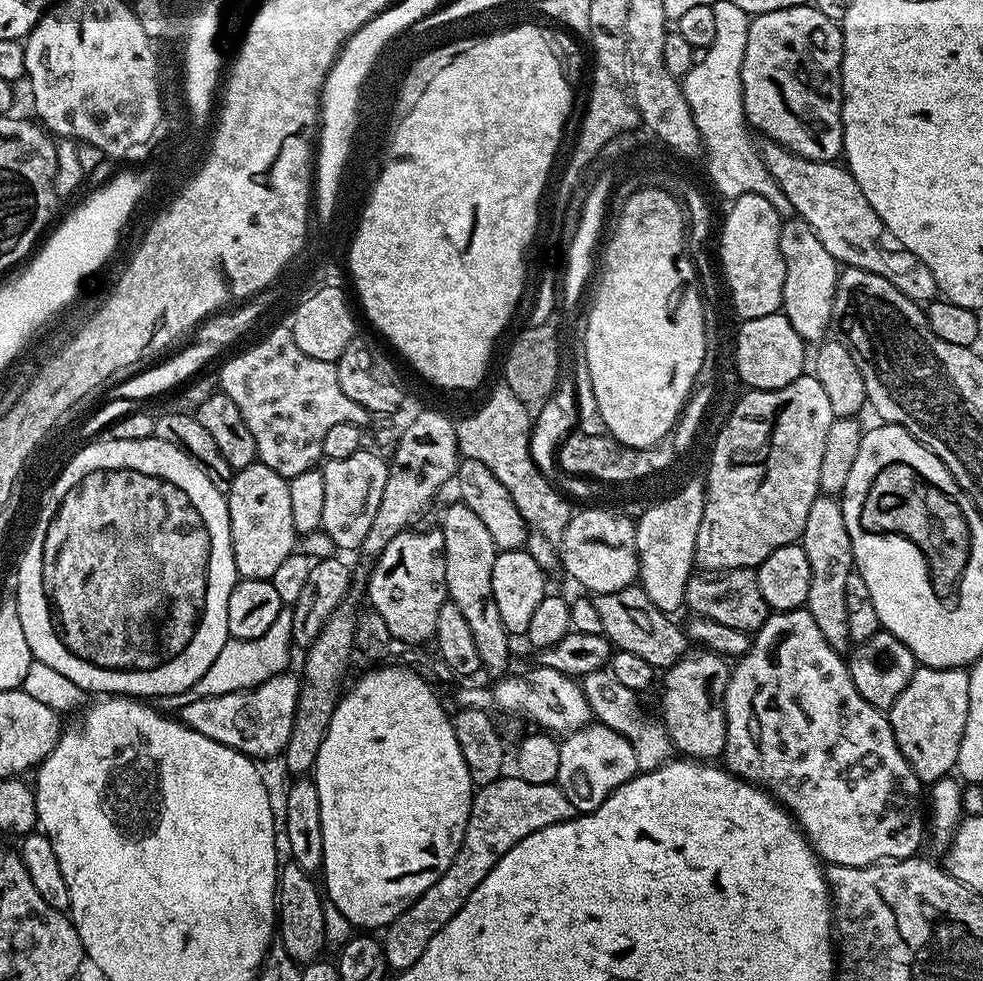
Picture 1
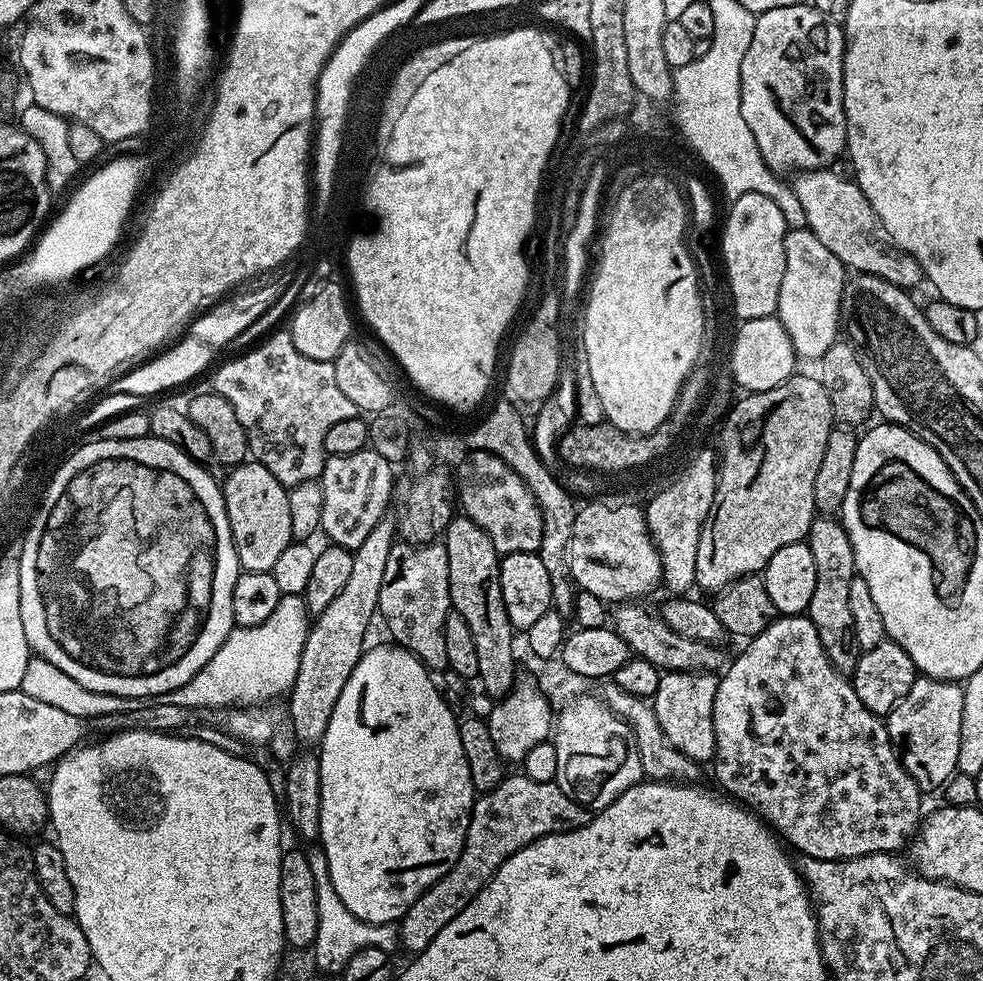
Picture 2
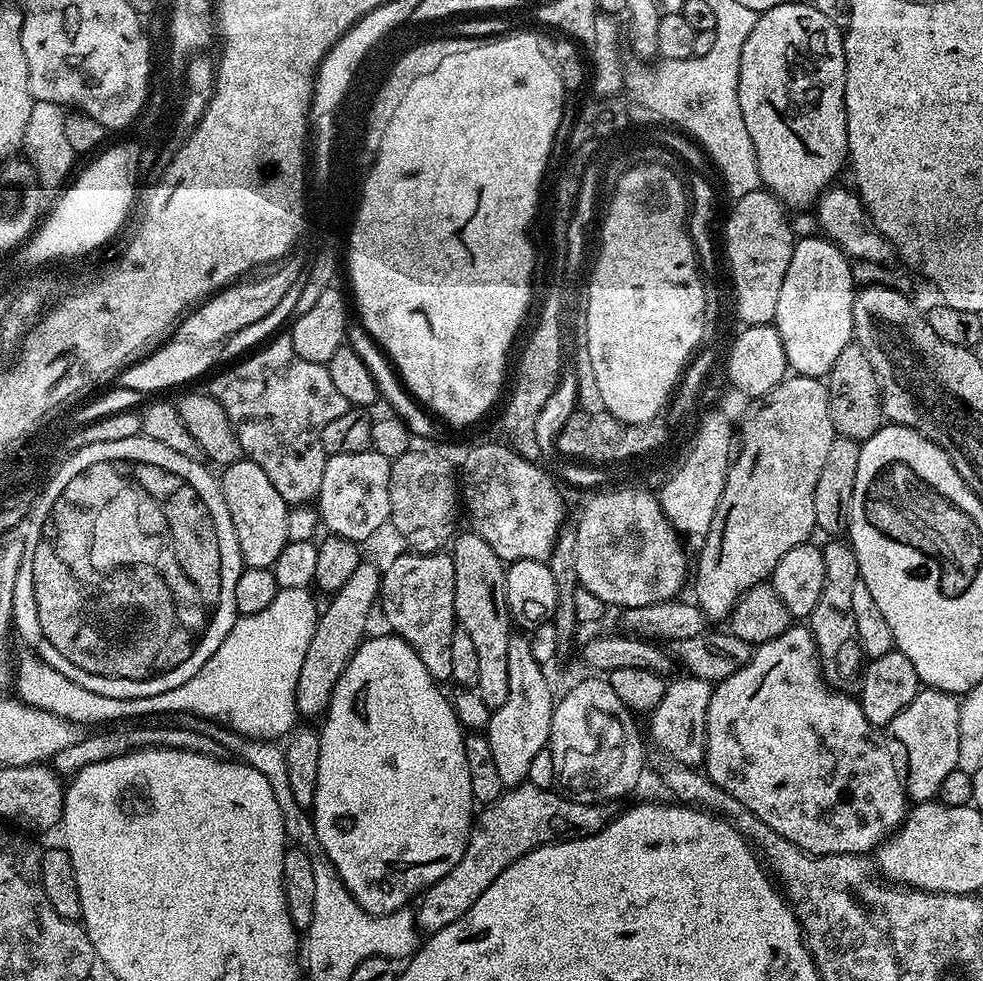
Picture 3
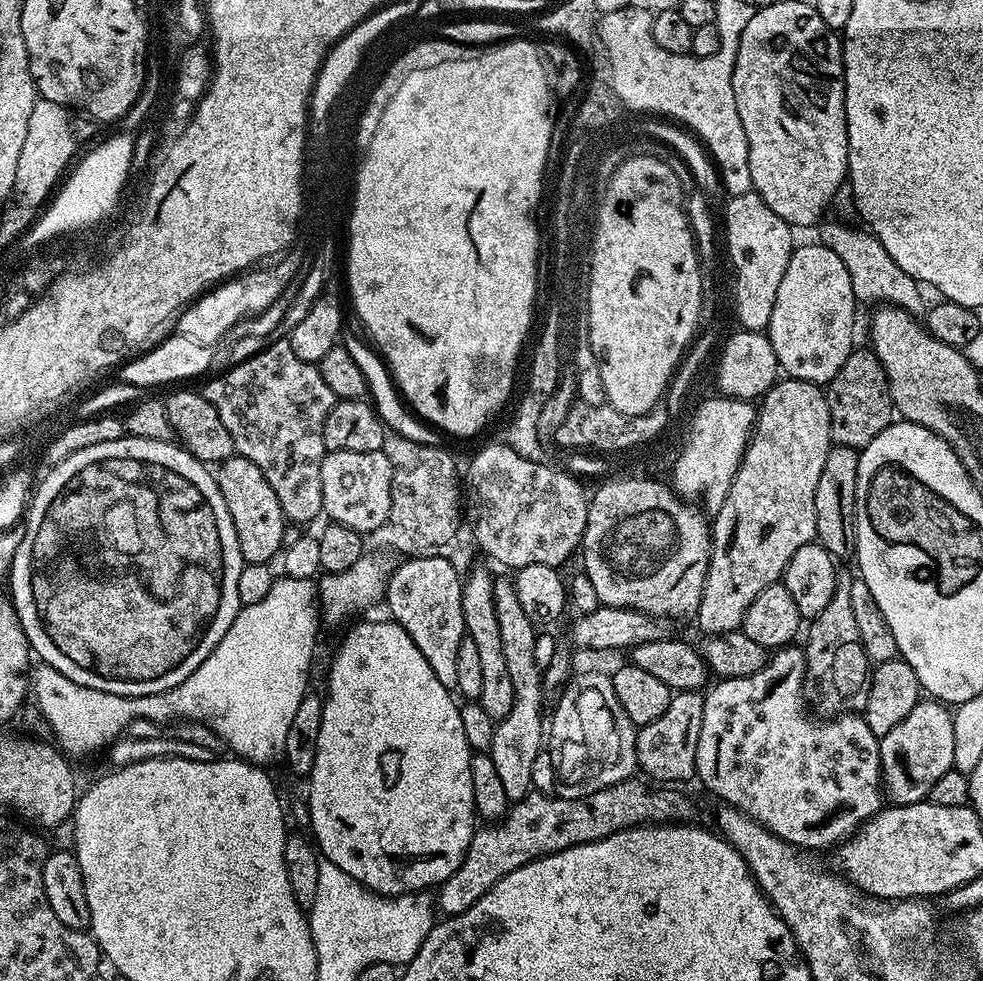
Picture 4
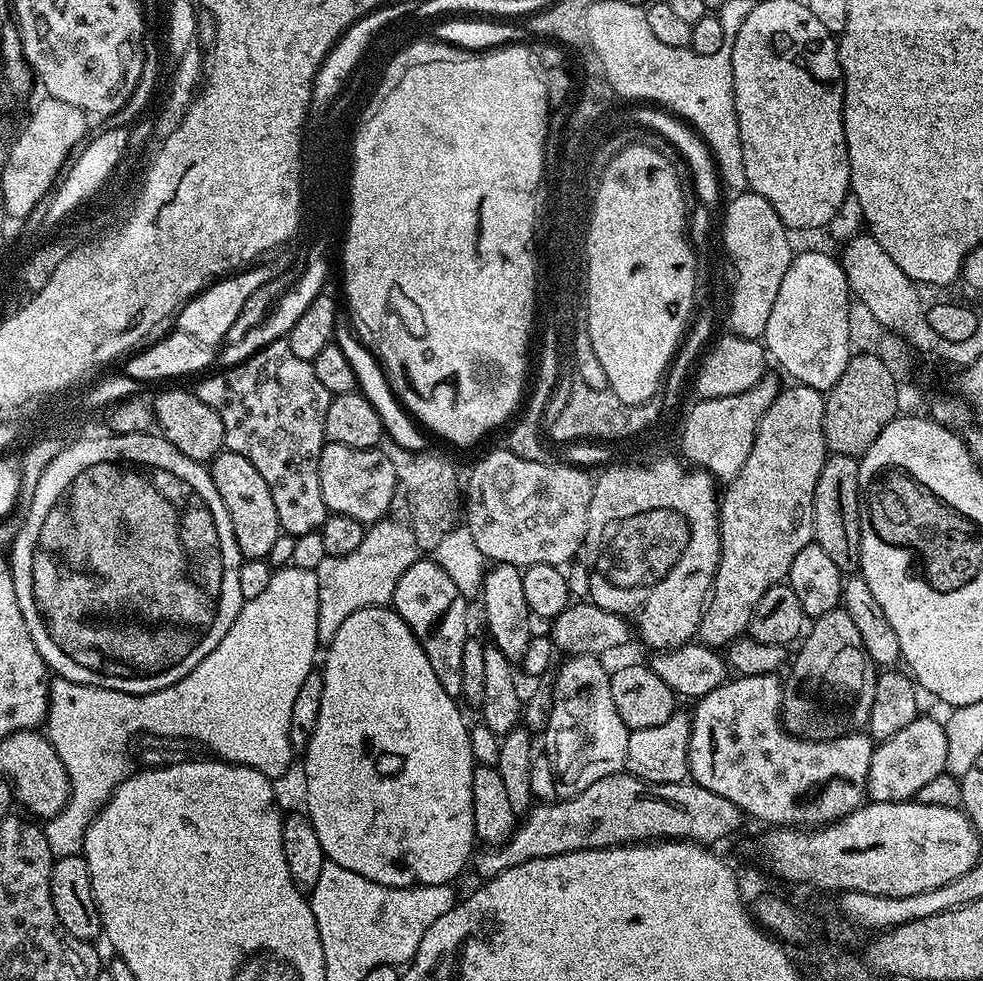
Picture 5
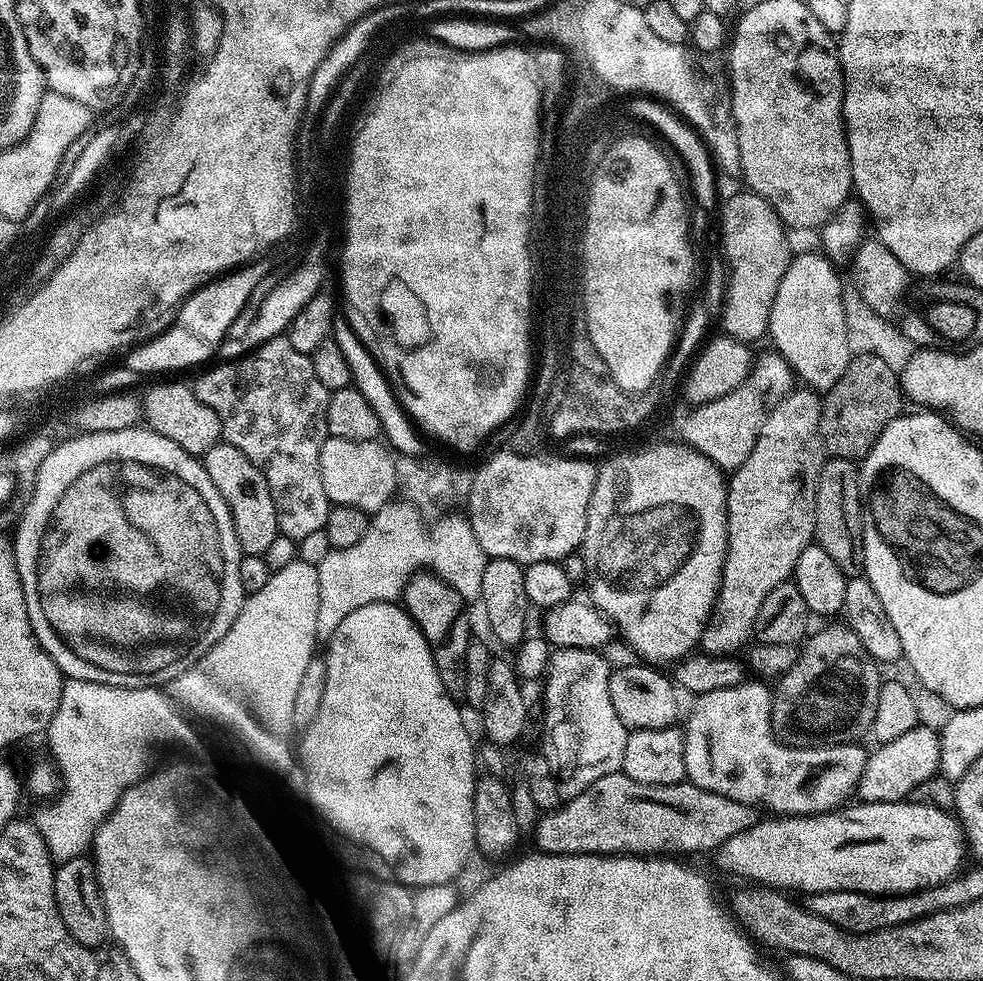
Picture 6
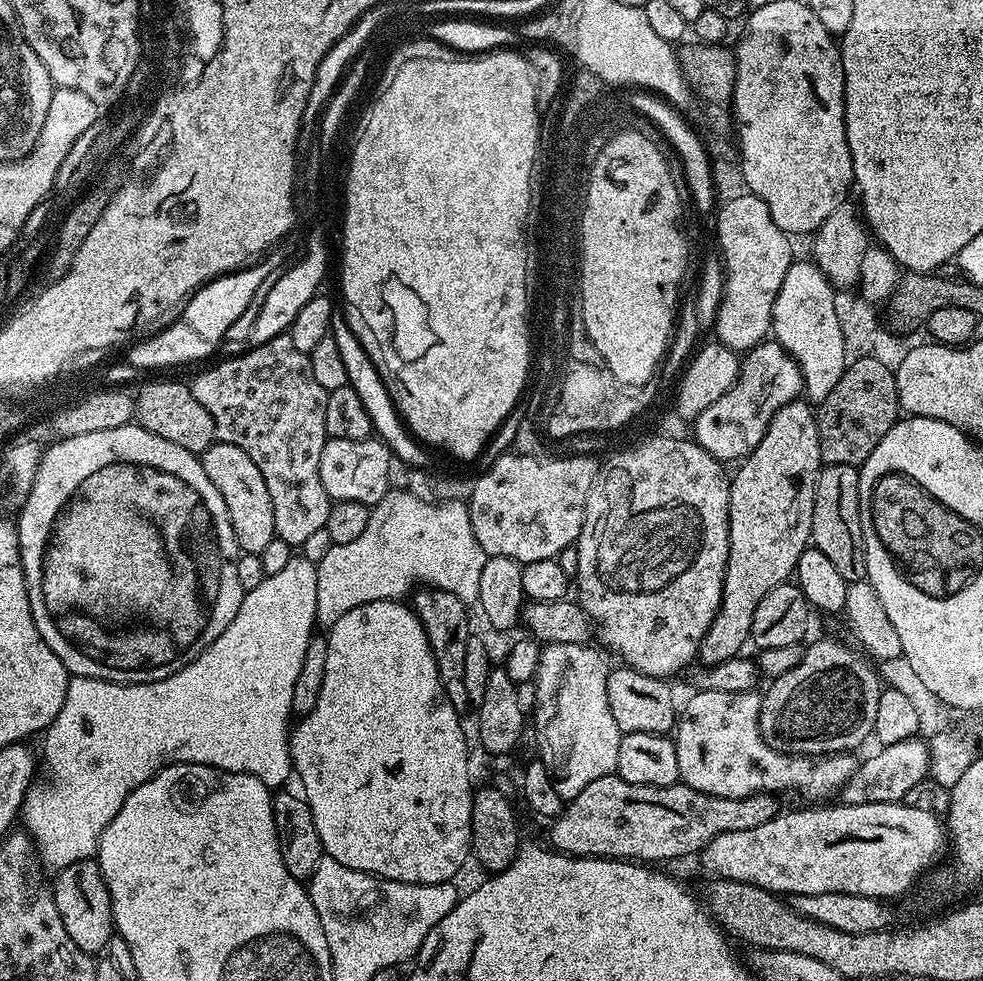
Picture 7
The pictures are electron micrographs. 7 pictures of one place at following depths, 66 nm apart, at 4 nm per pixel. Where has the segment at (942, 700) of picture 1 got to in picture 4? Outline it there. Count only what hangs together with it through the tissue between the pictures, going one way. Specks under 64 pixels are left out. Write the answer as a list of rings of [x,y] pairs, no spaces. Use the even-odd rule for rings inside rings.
[[[935,698],[921,699],[910,710],[910,714],[890,734],[879,737],[880,774],[887,799],[893,805],[925,803],[930,786],[942,778],[942,774],[953,771],[954,722],[952,712]]]

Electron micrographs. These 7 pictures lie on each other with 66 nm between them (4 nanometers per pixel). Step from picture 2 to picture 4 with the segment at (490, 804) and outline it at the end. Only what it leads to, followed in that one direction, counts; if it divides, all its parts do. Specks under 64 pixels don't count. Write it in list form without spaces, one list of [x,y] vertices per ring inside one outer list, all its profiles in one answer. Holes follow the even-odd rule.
[[[636,778],[623,780],[614,786],[606,786],[589,796],[580,796],[576,800],[563,798],[551,800],[553,798],[551,795],[535,790],[530,791],[528,796],[513,803],[507,813],[491,826],[477,827],[458,870],[454,870],[452,877],[439,885],[438,891],[435,893],[434,900],[439,911],[441,913],[444,911],[443,915],[449,917],[470,910],[470,906],[474,906],[474,902],[478,902],[478,898],[482,898],[482,894],[486,894],[490,890],[490,886],[494,886],[494,882],[498,882],[506,874],[510,874],[510,870],[518,870],[518,866],[536,860],[539,856],[549,856],[555,852],[566,850],[570,846],[601,840],[610,834],[621,832],[623,828],[638,828],[642,824],[674,824],[693,819],[691,802],[682,793],[675,792],[672,789],[675,787],[652,786],[656,788],[647,788],[646,785],[639,784],[638,780]]]

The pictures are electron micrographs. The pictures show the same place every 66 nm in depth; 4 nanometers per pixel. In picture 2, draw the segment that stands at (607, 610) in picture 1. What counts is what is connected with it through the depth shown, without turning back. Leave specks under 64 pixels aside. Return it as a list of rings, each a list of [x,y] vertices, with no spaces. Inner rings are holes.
[[[624,602],[616,612],[614,627],[622,642],[630,646],[633,657],[650,662],[664,672],[710,672],[723,673],[730,663],[721,645],[710,642],[694,642],[690,638],[682,638],[675,630],[670,630],[666,622],[655,611],[643,608],[640,602]]]

